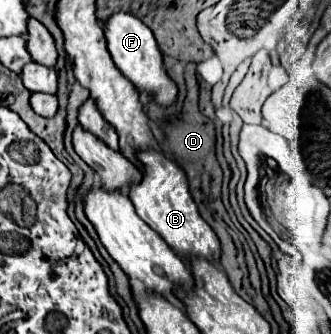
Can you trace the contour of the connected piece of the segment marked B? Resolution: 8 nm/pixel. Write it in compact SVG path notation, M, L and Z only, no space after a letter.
M142 151L140 161L146 169L144 177L138 185L130 189L130 201L140 219L146 221L166 241L166 245L174 253L182 255L186 261L202 257L206 261L218 263L222 255L220 241L216 233L210 229L210 225L200 217L198 207L188 193L188 181L184 171L176 163L168 161L160 151Z

